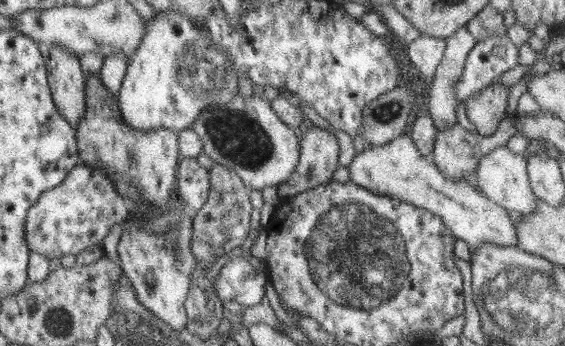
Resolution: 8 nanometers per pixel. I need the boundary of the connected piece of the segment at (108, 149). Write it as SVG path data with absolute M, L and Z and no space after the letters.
M97 74L86 76L86 104L88 109L78 131L78 149L80 161L92 169L106 171L120 197L130 196L134 201L152 203L156 207L164 207L170 199L170 189L176 181L176 169L178 168L178 143L179 136L172 129L152 129L152 131L136 131L127 122L124 122L122 110L119 108L118 97L113 96L103 80Z

